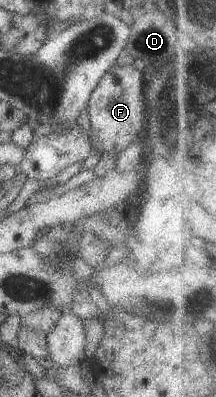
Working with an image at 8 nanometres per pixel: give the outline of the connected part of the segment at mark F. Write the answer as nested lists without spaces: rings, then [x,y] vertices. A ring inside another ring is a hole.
[[[114,65],[102,76],[93,91],[87,109],[92,127],[91,140],[94,140],[93,144],[98,147],[101,156],[108,153],[118,155],[138,134],[142,134],[145,126],[144,96],[148,74],[149,72],[138,71],[132,65]]]

